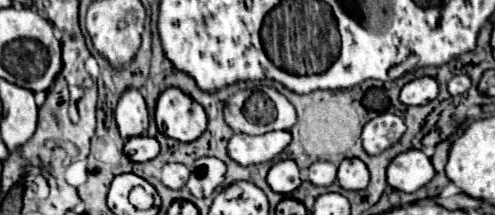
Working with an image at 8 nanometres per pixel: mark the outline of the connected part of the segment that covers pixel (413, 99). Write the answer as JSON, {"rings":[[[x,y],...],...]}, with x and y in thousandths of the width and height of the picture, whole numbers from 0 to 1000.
{"rings":[[[851,353],[838,363],[830,381],[822,381],[810,409],[810,474],[822,493],[851,493],[851,484],[867,484],[871,465],[883,456],[883,372],[867,363],[867,353]]]}

